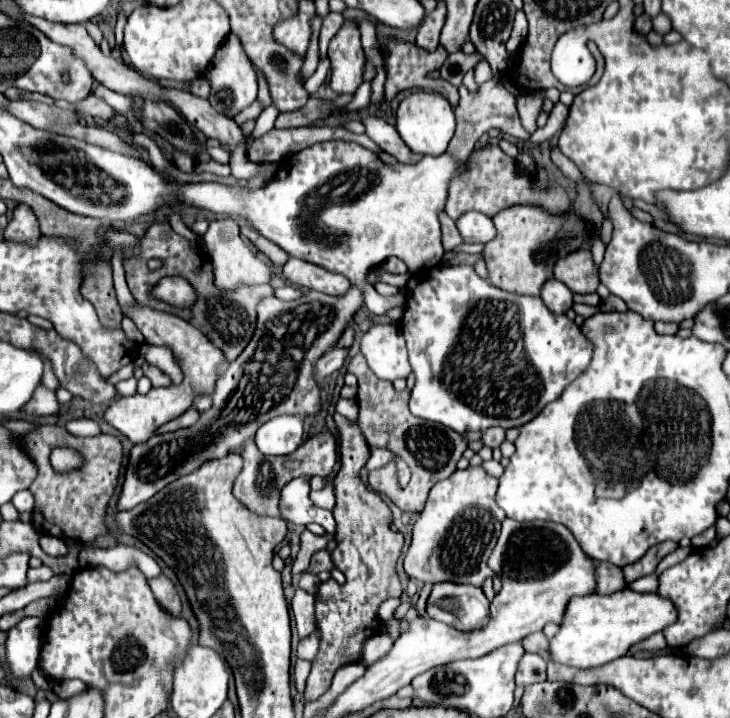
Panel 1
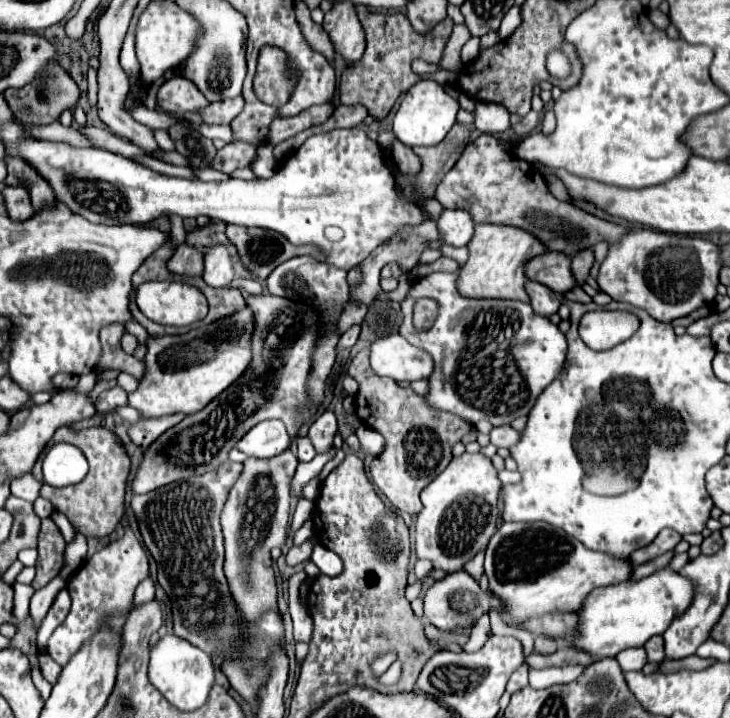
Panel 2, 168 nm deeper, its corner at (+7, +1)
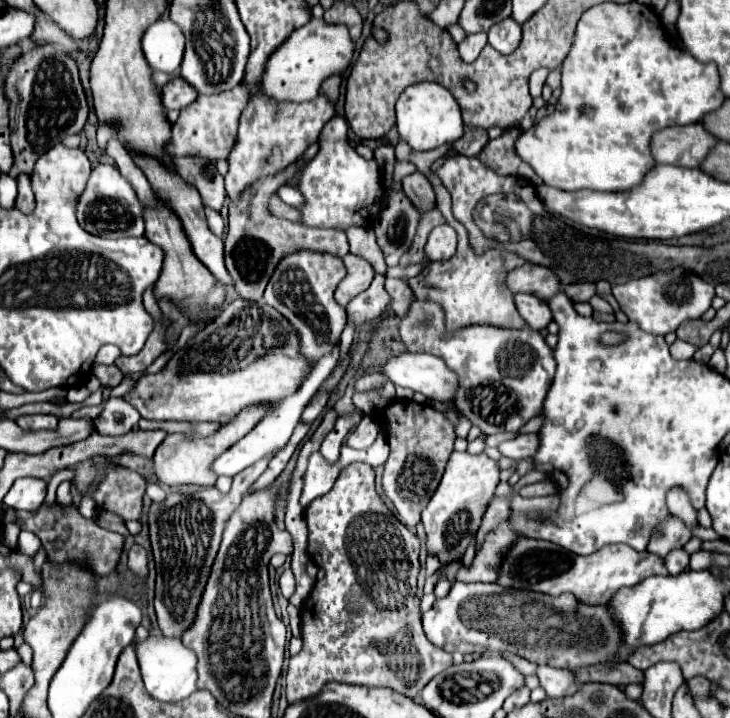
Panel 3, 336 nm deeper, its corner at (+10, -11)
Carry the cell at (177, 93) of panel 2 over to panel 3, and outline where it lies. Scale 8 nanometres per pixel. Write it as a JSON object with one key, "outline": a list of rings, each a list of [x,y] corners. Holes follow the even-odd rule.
{"outline":[[[176,78],[174,82],[166,84],[166,94],[160,94],[160,96],[162,96],[162,106],[166,110],[182,110],[198,98],[198,92],[182,78]]]}

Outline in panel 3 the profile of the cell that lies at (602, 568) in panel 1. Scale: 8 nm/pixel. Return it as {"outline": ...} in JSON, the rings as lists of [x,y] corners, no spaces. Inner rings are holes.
{"outline":[[[674,550],[664,558],[664,566],[668,574],[678,574],[688,568],[688,560],[690,560],[690,554],[686,554],[684,550]]]}

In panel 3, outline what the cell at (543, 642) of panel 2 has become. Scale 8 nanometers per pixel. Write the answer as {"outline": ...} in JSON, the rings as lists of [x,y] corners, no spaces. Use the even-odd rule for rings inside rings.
{"outline":[[[540,664],[536,670],[536,676],[540,680],[540,686],[546,690],[550,698],[562,698],[574,694],[580,686],[574,682],[574,674],[568,670],[552,668],[546,664]]]}

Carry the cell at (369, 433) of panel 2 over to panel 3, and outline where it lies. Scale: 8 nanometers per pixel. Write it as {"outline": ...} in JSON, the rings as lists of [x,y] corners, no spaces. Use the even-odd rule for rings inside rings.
{"outline":[[[364,416],[362,422],[358,424],[358,428],[346,438],[346,444],[350,448],[356,448],[356,450],[366,450],[374,444],[378,432],[380,432],[378,422],[372,416]]]}

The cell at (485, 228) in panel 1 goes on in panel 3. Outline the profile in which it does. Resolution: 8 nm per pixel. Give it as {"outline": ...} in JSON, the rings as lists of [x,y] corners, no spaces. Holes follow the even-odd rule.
{"outline":[[[440,224],[436,226],[426,242],[426,254],[430,260],[450,260],[456,252],[458,244],[458,234],[450,224]]]}

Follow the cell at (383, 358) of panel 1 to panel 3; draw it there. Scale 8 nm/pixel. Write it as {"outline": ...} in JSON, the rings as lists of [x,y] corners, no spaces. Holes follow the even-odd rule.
{"outline":[[[404,352],[390,358],[382,366],[382,374],[386,374],[394,386],[422,392],[434,402],[448,402],[458,384],[456,374],[442,362],[442,358],[432,354]]]}

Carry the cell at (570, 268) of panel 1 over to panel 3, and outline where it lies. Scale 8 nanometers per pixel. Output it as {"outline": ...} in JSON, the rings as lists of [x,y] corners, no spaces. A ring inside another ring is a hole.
{"outline":[[[530,262],[512,270],[508,274],[506,284],[512,292],[534,294],[542,300],[550,300],[550,298],[554,298],[556,294],[562,292],[562,284],[560,284],[558,276],[554,272],[550,272],[550,268],[536,266],[536,264],[530,264]]]}

